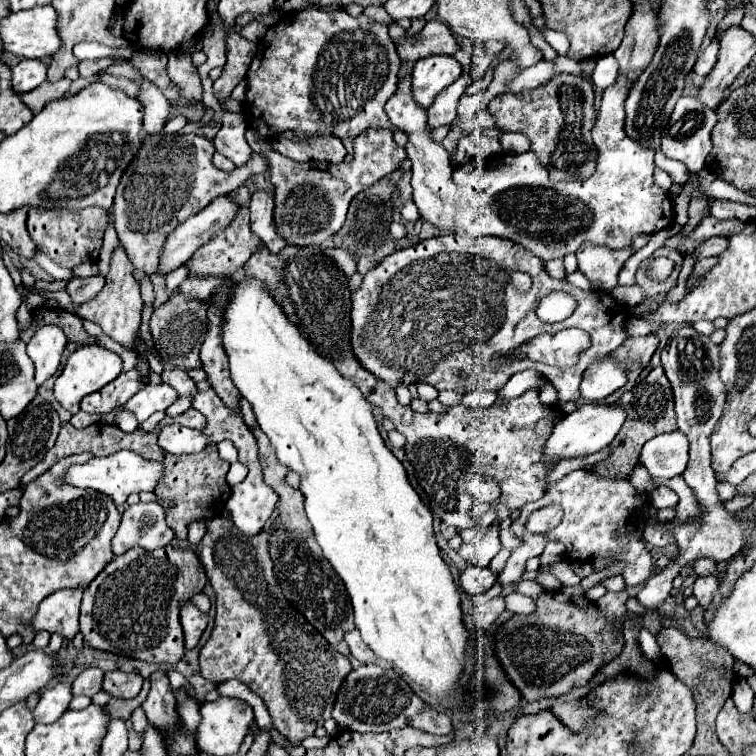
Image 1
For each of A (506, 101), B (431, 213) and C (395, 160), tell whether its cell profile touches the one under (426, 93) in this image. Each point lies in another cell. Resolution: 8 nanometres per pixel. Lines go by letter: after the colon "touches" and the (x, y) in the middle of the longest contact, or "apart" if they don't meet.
A: apart
B: touches (413, 95)
C: apart

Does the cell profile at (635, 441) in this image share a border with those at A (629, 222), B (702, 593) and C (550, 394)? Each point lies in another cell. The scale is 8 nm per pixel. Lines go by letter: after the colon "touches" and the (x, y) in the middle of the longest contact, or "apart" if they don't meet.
A: apart
B: apart
C: apart

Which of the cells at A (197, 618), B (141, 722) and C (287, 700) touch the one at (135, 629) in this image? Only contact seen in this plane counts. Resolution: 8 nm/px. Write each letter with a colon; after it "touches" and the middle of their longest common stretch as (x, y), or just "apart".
A: touches (180, 623)
B: apart
C: touches (201, 565)

